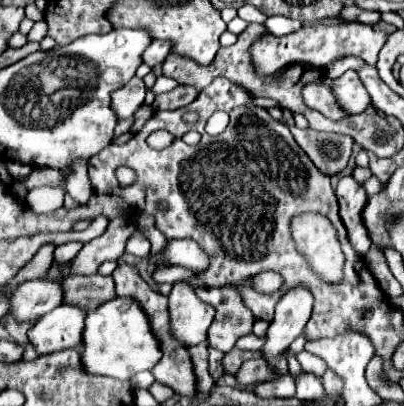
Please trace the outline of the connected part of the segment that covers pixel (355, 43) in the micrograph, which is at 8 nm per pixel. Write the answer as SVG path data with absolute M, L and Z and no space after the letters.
M317 23L309 27L301 27L295 33L289 33L285 37L275 37L275 35L265 35L261 41L257 41L251 47L251 57L255 63L255 69L259 75L271 75L279 71L285 65L293 63L311 63L317 67L325 67L333 61L339 61L341 57L361 57L367 65L377 63L377 55L381 47L385 45L387 35L379 31L377 27L363 25L363 23L349 23L349 25L329 25L329 23Z

